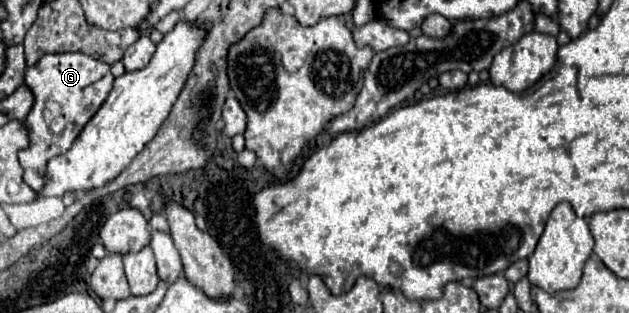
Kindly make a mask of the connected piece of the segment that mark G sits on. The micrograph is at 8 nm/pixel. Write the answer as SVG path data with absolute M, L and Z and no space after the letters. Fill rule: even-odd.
M82 52L44 54L38 60L38 64L26 68L24 84L34 94L34 106L24 120L24 126L30 136L30 146L20 150L18 158L24 168L24 182L30 188L34 188L36 192L44 188L44 184L48 182L46 176L48 160L70 150L70 146L80 136L88 120L96 114L96 108L100 108L100 104L108 98L108 92L112 90L112 82L114 76L110 74L110 66ZM50 100L60 106L60 114L52 120L46 120L44 104Z

